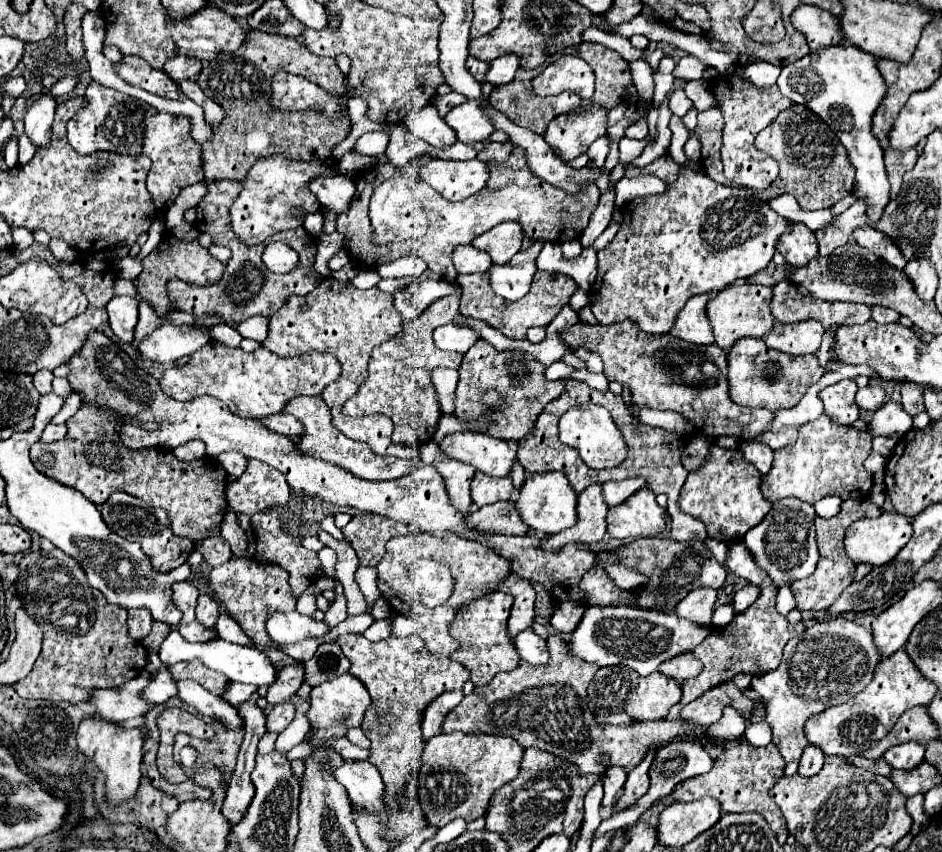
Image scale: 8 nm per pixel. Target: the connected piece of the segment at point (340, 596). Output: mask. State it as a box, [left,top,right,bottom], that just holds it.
[324,580,348,626]

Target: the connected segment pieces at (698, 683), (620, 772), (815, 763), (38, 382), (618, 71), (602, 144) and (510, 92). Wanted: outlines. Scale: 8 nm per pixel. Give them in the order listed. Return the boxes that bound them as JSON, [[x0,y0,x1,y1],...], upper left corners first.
[[664,542,807,720],[602,766,626,806],[798,744,824,778],[32,370,54,394],[566,42,634,110],[588,134,610,166],[490,66,582,134]]

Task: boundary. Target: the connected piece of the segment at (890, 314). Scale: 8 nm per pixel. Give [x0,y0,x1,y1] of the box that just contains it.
[872,306,900,324]

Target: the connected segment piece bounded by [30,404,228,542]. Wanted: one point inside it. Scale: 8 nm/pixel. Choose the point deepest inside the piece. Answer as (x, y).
(91, 459)

